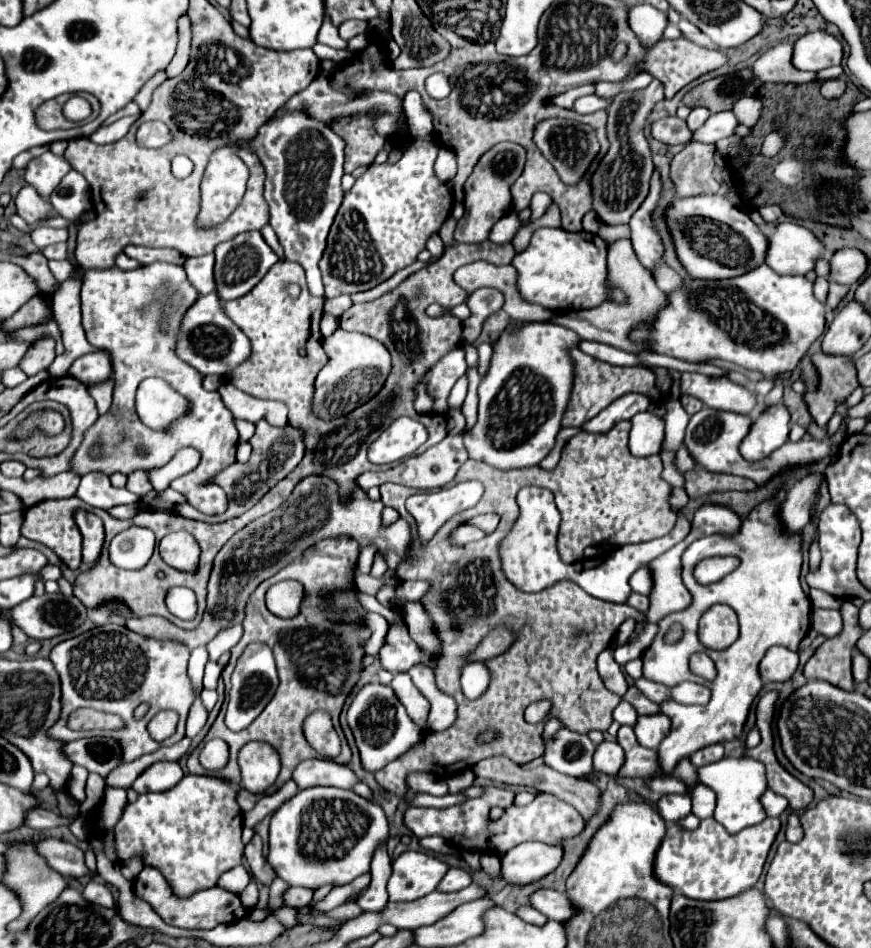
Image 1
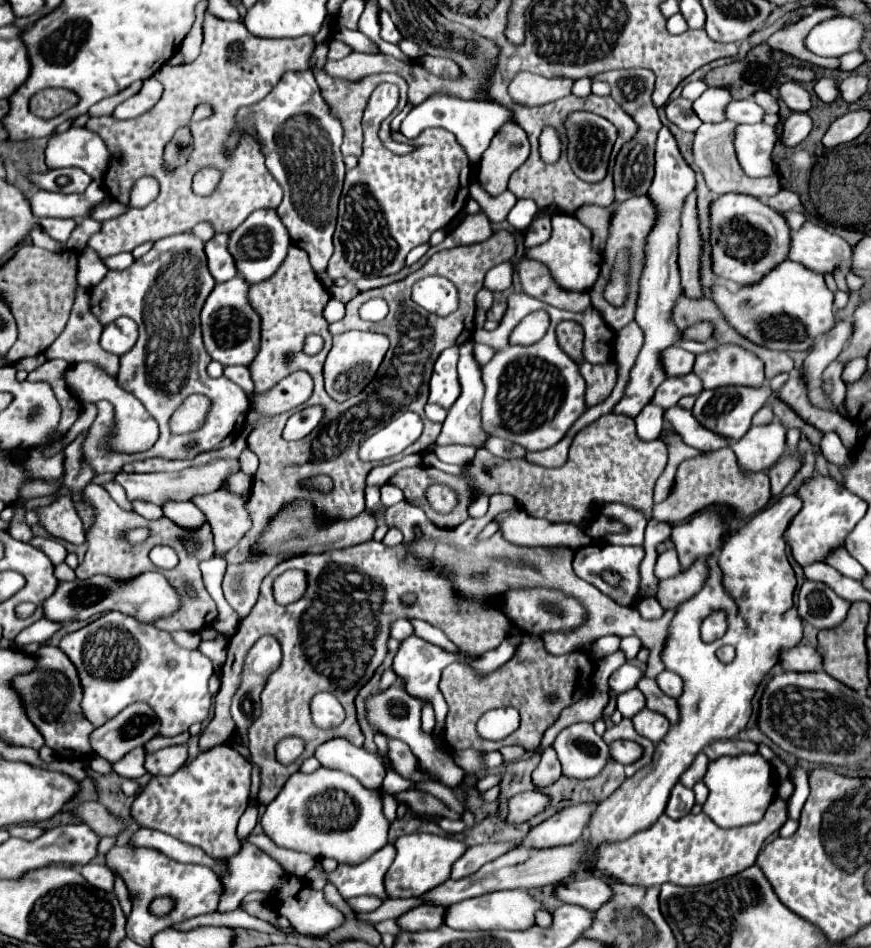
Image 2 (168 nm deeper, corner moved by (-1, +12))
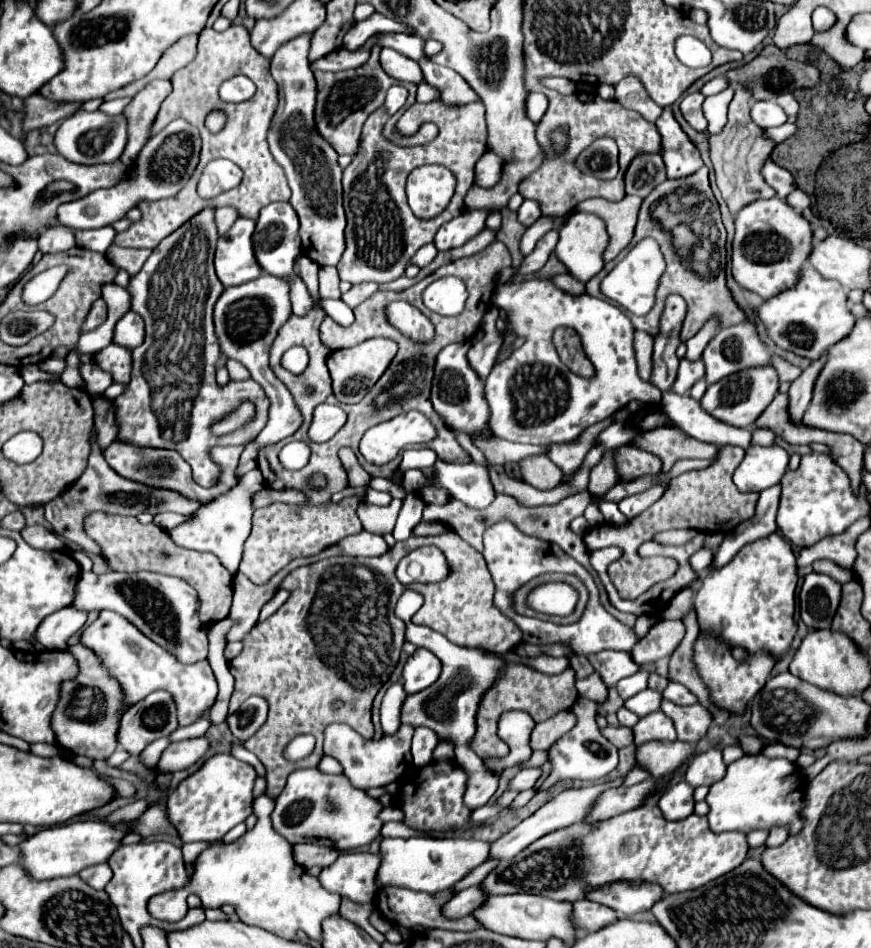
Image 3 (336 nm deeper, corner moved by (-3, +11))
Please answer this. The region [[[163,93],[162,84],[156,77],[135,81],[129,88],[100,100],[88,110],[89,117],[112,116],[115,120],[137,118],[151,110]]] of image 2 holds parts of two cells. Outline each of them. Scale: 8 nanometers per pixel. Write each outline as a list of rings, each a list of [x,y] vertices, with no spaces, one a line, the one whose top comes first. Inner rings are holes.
[[[155,76],[145,79],[142,81],[142,88],[138,94],[134,94],[115,108],[113,119],[128,120],[145,114],[159,102],[162,93],[162,84],[156,80]]]
[[[135,81],[129,88],[115,94],[115,96],[109,96],[104,100],[100,100],[97,104],[94,104],[90,110],[88,110],[89,117],[100,117],[100,116],[112,116],[113,111],[119,104],[122,104],[134,94],[138,94],[142,88],[142,81]]]

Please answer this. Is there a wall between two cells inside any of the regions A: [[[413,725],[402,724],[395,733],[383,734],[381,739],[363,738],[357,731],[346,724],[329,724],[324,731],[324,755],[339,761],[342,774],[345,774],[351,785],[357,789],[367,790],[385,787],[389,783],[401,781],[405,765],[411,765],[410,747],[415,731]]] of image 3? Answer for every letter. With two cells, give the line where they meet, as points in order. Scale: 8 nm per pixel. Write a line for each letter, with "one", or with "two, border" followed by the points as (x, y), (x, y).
A: one

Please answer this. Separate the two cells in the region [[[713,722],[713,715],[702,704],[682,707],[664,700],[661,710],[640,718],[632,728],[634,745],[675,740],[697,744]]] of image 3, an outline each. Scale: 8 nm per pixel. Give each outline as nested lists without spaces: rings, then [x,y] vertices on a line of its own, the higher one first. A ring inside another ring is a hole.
[[[664,700],[661,711],[673,720],[678,741],[697,744],[714,722],[713,715],[702,704],[682,707]]]
[[[655,711],[640,718],[632,728],[634,745],[640,746],[652,741],[675,741],[676,730],[673,720],[663,711]]]

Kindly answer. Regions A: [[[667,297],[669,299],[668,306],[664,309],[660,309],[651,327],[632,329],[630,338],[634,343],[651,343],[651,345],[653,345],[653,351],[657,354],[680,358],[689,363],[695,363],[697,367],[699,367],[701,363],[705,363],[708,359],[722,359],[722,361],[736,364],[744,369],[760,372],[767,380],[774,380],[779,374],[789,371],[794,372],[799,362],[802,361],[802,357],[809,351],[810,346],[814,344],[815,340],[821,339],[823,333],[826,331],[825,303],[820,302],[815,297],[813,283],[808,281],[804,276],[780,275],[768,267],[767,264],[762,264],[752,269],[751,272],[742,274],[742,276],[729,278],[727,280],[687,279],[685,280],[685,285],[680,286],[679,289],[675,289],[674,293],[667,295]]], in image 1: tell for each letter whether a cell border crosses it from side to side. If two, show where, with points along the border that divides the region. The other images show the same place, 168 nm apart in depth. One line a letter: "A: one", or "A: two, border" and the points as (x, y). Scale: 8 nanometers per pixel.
A: one

